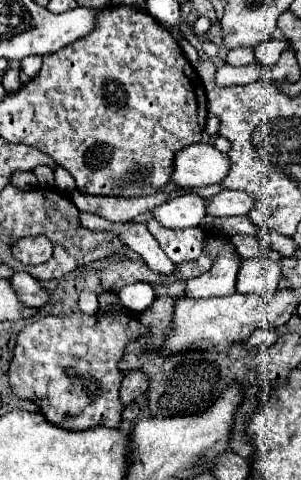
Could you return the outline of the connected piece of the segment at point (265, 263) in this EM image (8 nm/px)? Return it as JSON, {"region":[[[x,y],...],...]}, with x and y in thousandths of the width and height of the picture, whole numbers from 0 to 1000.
{"region":[[[880,533],[827,538],[801,546],[787,575],[787,608],[801,613],[867,613],[894,621],[914,613],[920,592],[934,583],[934,554]]]}

